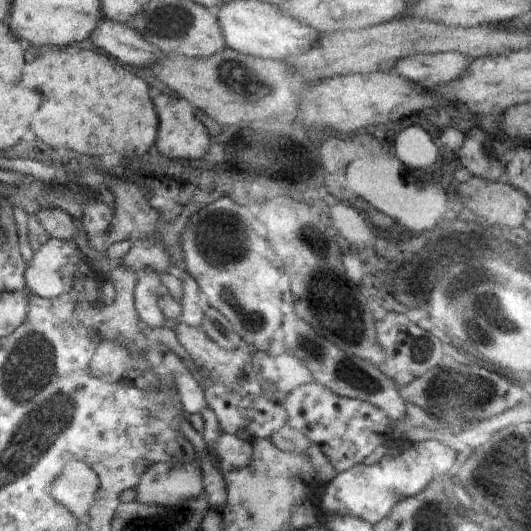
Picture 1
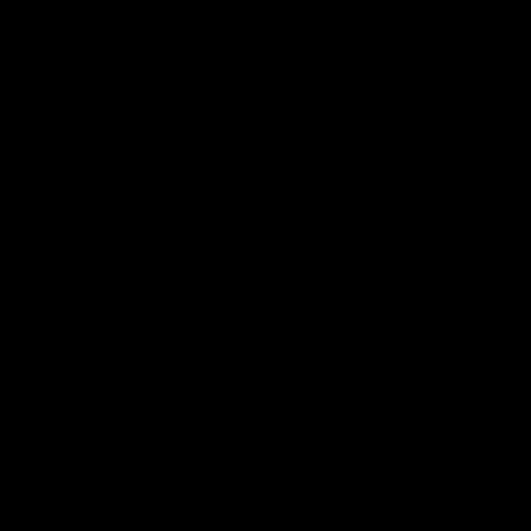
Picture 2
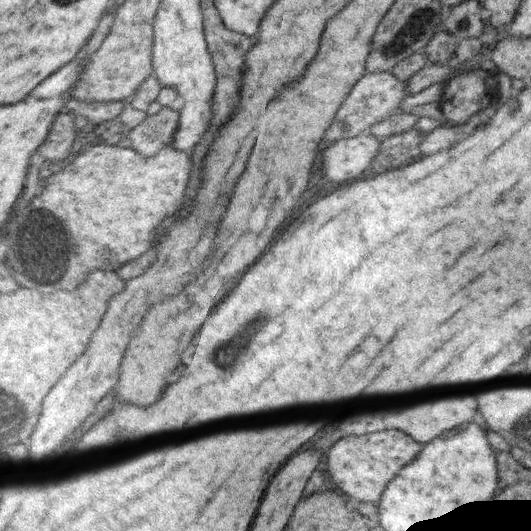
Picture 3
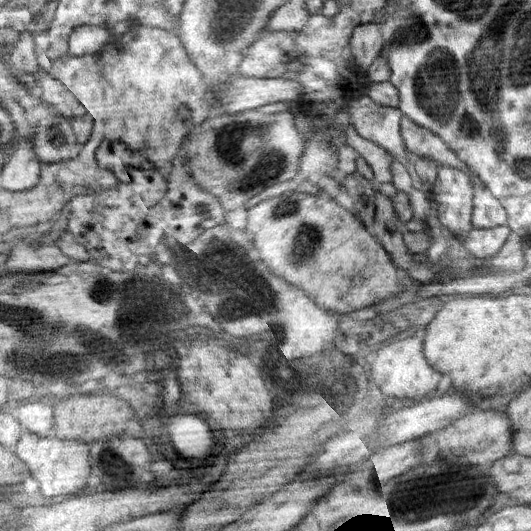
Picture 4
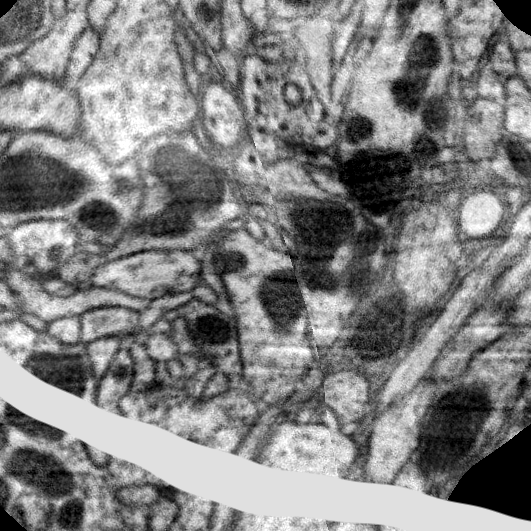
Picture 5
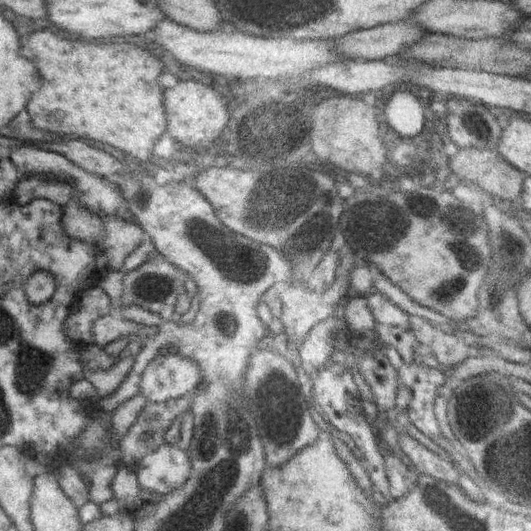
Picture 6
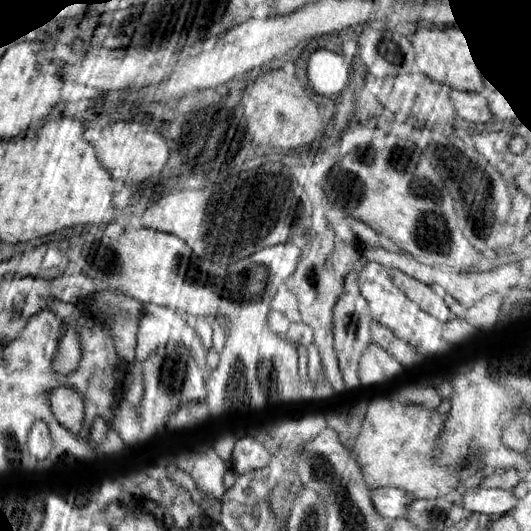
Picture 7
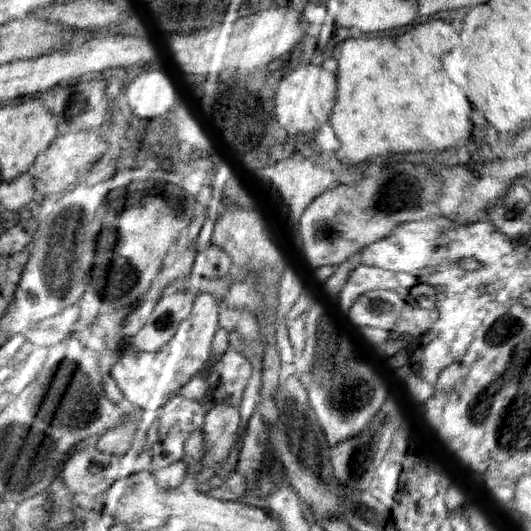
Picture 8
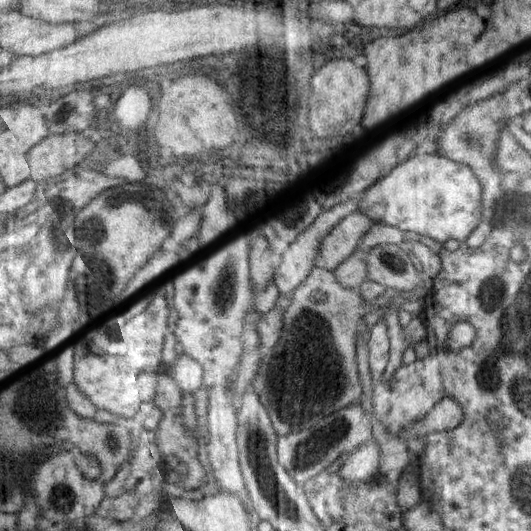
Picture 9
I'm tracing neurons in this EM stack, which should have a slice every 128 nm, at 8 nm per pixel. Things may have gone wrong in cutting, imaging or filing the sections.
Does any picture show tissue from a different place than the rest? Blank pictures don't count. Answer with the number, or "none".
3

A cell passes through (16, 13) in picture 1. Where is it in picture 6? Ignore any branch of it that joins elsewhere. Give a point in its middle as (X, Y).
(105, 3)

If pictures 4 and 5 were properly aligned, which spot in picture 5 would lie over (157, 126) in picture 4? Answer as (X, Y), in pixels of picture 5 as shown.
(161, 122)

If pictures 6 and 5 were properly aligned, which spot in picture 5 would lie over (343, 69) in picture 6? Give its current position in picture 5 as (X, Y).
(463, 317)

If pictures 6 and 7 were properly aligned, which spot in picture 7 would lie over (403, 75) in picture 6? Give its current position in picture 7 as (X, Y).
(311, 33)

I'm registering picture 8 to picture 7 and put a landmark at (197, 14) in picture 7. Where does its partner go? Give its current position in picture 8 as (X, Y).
(199, 23)

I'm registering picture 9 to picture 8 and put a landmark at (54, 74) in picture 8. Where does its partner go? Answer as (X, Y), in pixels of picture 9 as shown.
(42, 94)

